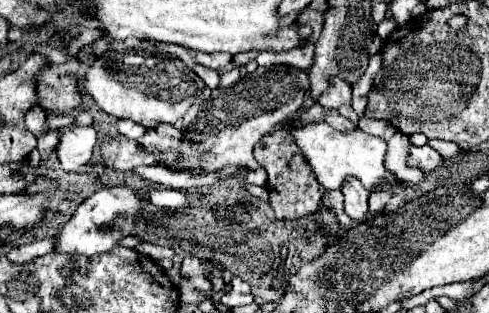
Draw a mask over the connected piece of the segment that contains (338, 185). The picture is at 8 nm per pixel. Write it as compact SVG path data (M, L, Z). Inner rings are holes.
M320 121L320 123L310 123L304 127L298 127L294 131L294 139L296 139L298 147L302 149L304 157L308 159L308 163L312 165L312 171L316 173L316 179L324 189L330 189L330 191L342 189L342 183L350 177L358 179L368 193L376 187L390 189L390 191L402 189L402 181L384 167L388 143L382 137L368 135L362 129L336 131L330 125Z

